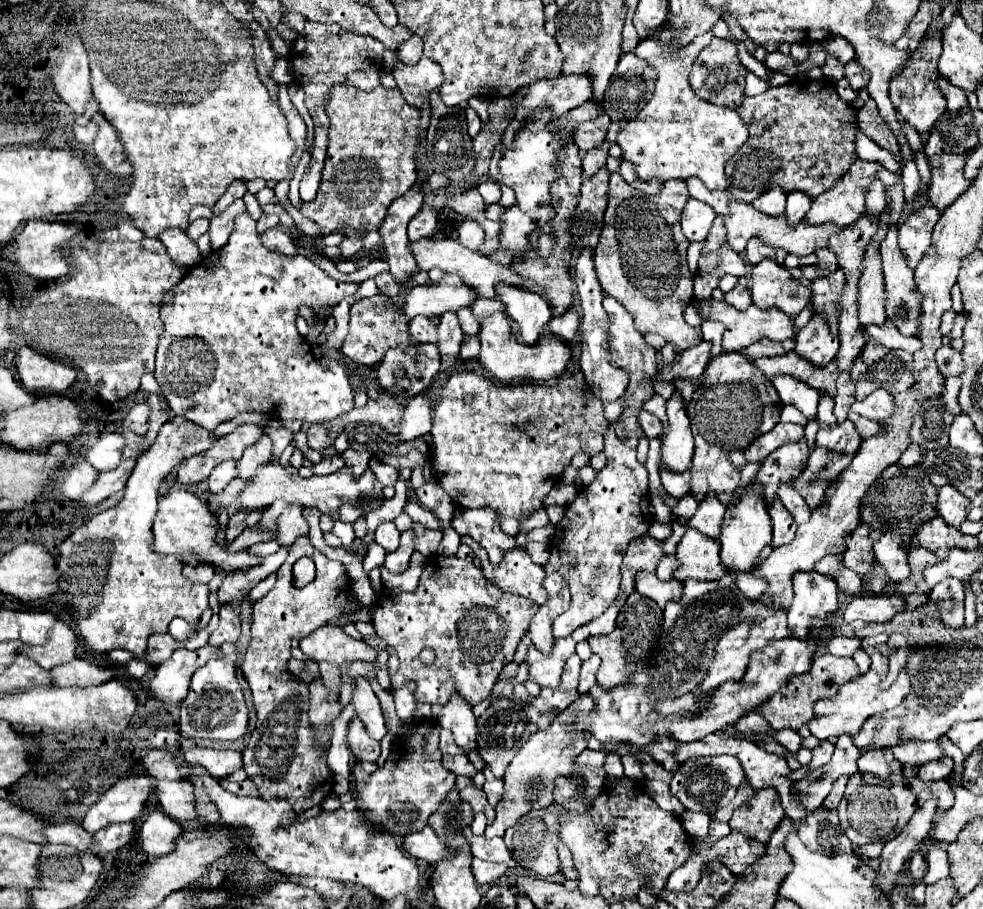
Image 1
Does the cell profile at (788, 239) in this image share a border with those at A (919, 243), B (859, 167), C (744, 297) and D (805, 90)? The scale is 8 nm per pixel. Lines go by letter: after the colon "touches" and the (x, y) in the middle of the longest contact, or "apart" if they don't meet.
A: apart
B: touches (822, 224)
C: apart
D: touches (742, 201)

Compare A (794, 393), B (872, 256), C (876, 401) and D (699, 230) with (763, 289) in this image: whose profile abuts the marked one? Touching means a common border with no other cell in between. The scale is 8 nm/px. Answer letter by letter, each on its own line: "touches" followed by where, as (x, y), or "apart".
A: apart
B: apart
C: apart
D: apart

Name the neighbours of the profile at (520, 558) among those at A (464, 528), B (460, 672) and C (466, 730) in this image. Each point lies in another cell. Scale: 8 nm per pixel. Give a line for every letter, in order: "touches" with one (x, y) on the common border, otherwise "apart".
A: touches (501, 559)
B: touches (523, 596)
C: apart

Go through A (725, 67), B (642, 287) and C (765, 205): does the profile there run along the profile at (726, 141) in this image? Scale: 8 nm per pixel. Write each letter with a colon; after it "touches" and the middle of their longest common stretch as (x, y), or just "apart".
A: touches (695, 91)
B: touches (674, 179)
C: apart

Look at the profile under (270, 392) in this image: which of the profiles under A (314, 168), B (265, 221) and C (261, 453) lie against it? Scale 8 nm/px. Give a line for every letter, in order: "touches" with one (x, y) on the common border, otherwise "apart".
A: apart
B: touches (256, 228)
C: apart

